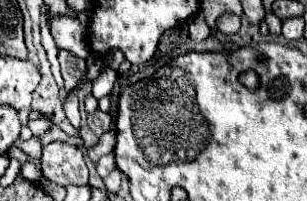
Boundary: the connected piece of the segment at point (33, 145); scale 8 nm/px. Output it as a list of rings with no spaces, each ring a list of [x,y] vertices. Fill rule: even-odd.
[[[32,136],[28,142],[18,142],[18,146],[20,146],[32,160],[38,160],[38,158],[40,158],[42,146],[40,146],[40,140],[38,140],[36,136]]]

